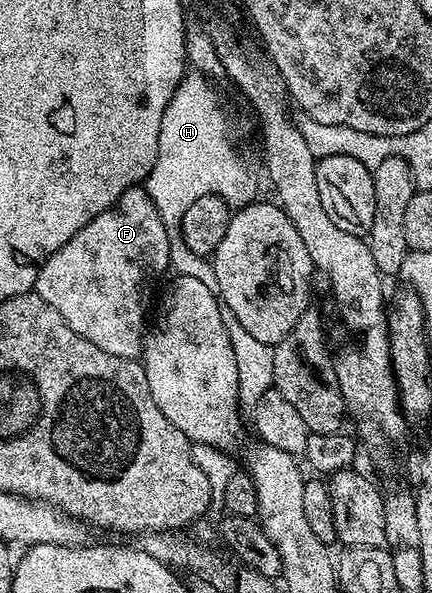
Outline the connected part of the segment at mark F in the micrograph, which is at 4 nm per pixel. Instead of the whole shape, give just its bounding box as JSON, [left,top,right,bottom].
[37,186,170,359]

